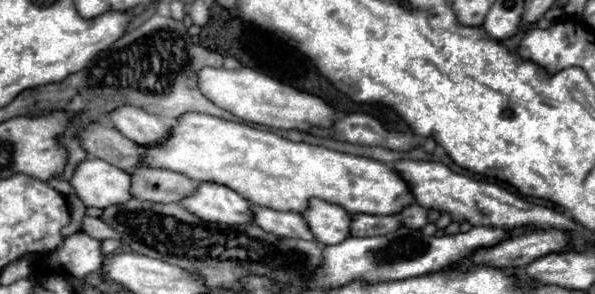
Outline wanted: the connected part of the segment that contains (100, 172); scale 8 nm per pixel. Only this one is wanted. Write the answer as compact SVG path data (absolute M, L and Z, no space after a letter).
M97 158L81 162L71 184L85 206L107 208L113 204L125 204L133 198L131 176Z

